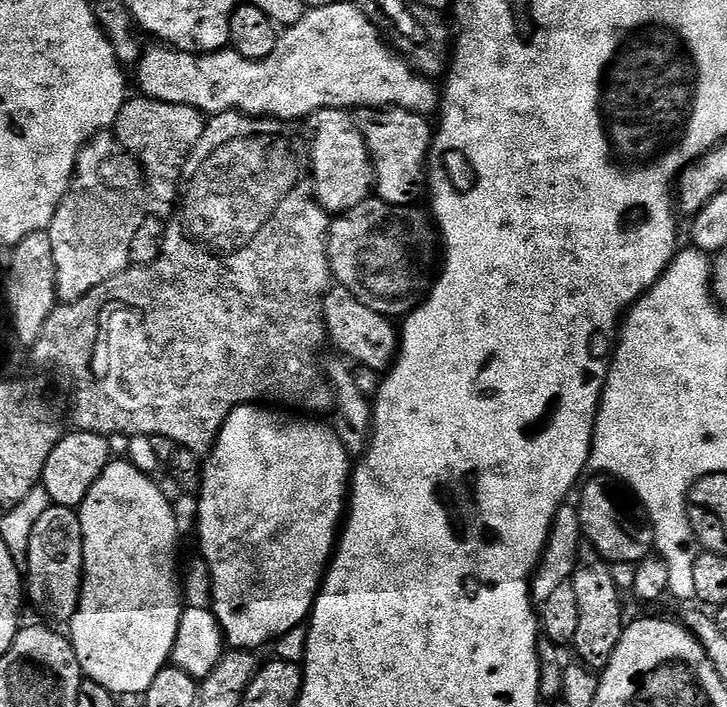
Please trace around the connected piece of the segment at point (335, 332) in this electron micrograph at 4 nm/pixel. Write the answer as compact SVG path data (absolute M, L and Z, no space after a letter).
M329 287L324 298L324 324L327 339L337 348L333 348L337 353L343 354L349 361L357 360L362 367L373 368L376 372L391 369L400 346L397 325L392 325L395 323L381 312L370 310L370 306L363 304L350 290Z

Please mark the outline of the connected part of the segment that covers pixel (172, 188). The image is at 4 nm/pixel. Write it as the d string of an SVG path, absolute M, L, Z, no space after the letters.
M143 94L124 101L114 125L114 135L117 142L140 161L148 195L155 203L156 200L160 204L177 203L182 192L184 164L202 137L205 123L205 113L194 106L167 104Z

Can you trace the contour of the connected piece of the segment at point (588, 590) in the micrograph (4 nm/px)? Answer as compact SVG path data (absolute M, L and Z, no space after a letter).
M581 543L578 562L574 566L571 578L574 595L578 598L578 634L574 634L571 647L576 648L579 663L591 670L602 670L610 662L618 642L622 638L626 627L624 620L624 604L622 593L618 586L614 586L612 564L598 554L593 544Z

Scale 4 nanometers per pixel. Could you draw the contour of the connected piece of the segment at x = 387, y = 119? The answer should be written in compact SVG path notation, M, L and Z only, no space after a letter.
M361 108L354 119L372 155L374 192L387 204L408 206L413 203L416 191L421 191L426 180L428 152L432 148L433 125L427 115L405 108Z

